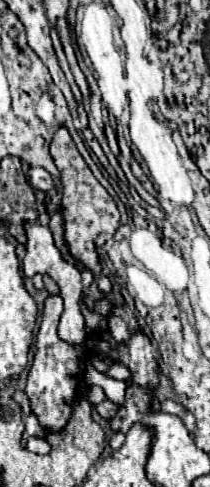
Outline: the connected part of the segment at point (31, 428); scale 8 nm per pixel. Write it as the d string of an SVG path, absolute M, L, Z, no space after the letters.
M29 414L27 418L25 418L25 432L23 432L23 438L25 440L29 440L29 438L39 438L41 434L43 434L43 426L39 424L39 420L37 420L37 416L35 414Z

